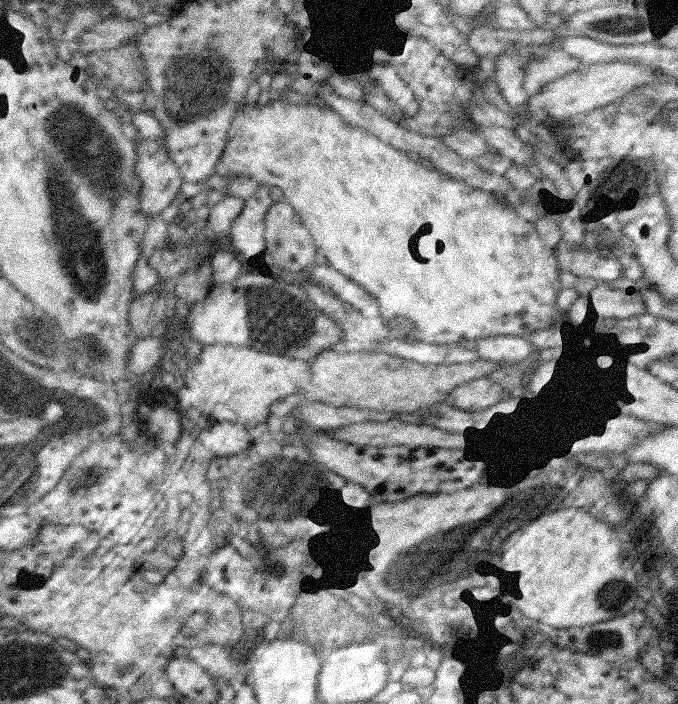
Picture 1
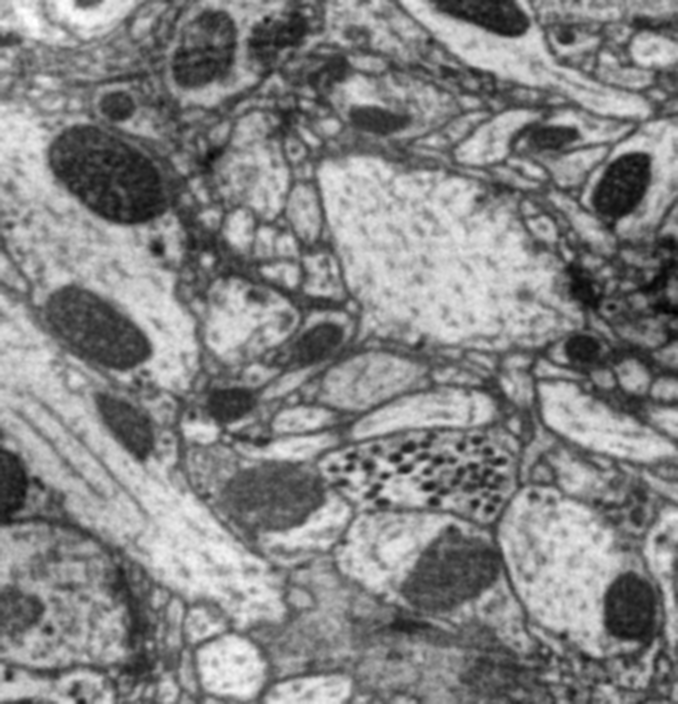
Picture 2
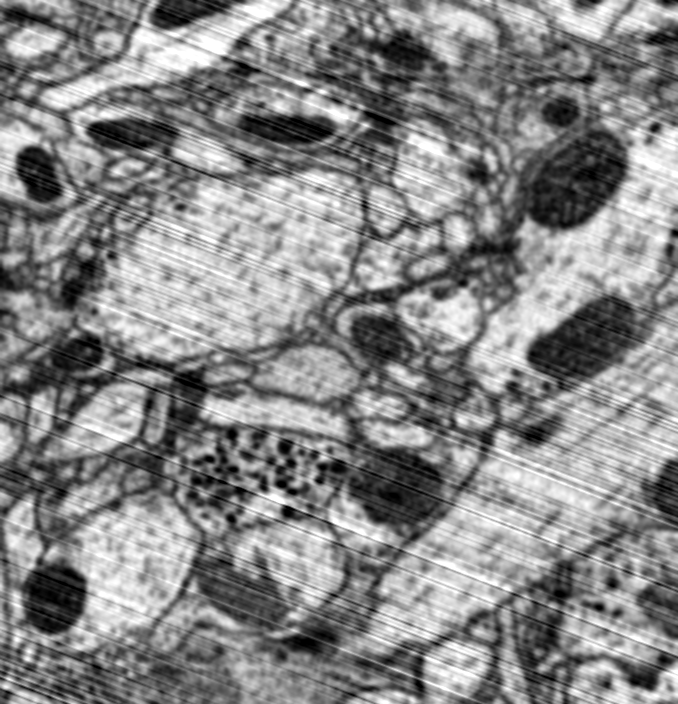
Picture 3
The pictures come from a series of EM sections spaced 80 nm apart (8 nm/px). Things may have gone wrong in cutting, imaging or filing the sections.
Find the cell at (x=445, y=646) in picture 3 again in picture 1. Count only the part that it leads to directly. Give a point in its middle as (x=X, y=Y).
(x=287, y=676)

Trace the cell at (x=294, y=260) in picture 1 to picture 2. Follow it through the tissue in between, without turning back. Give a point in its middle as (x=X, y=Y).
(x=305, y=213)

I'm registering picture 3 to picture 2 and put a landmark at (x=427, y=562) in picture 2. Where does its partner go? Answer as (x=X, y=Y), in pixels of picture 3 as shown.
(x=261, y=573)

